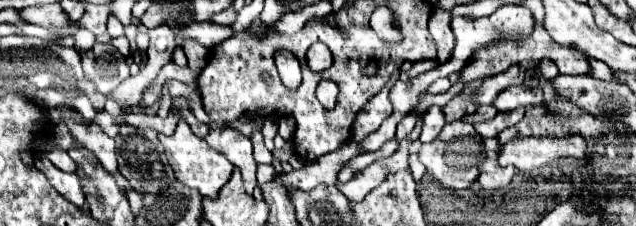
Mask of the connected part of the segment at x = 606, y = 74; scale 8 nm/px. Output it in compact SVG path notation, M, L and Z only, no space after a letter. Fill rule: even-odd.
M592 60L592 72L590 72L590 76L598 78L598 80L614 80L614 82L618 82L614 78L614 74L610 72L610 68L604 62L598 62L598 60Z

